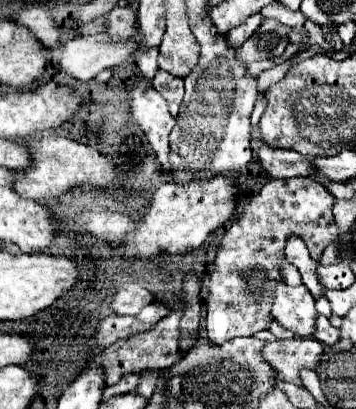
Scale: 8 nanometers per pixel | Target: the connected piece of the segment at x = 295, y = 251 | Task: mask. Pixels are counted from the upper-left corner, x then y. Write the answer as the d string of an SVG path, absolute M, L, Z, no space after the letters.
M288 237L284 255L300 271L302 283L310 289L312 297L314 299L322 297L324 295L324 289L322 289L322 283L318 283L318 279L316 279L316 267L318 267L318 263L310 257L306 243L300 237Z

